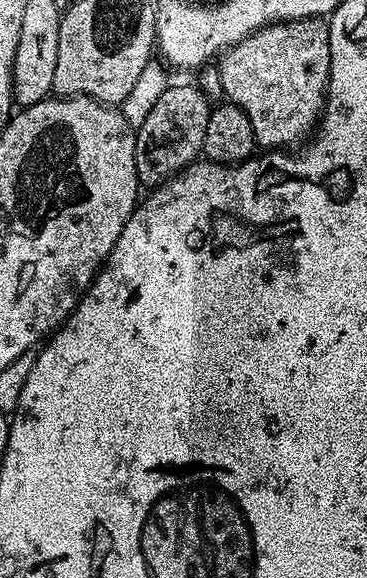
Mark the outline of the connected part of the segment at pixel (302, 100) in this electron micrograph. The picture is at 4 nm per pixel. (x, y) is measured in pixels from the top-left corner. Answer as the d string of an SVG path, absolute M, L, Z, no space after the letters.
M323 17L294 19L288 23L271 23L230 47L218 60L217 66L221 75L221 84L224 86L224 96L230 102L236 103L245 113L245 117L249 117L249 125L253 125L255 141L260 148L290 148L306 140L316 124L320 122L327 97L327 78L331 72L330 28L330 22Z

